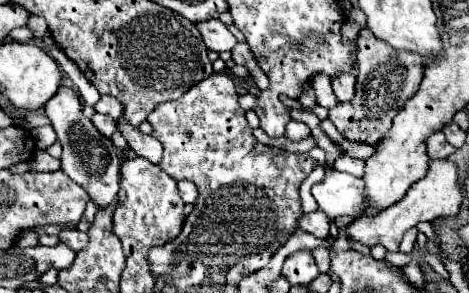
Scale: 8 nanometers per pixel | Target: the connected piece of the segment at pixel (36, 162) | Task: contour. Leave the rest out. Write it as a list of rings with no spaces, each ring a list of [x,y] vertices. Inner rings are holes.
[[[37,150],[28,164],[30,171],[51,172],[60,169],[61,160],[51,157],[46,151]]]

